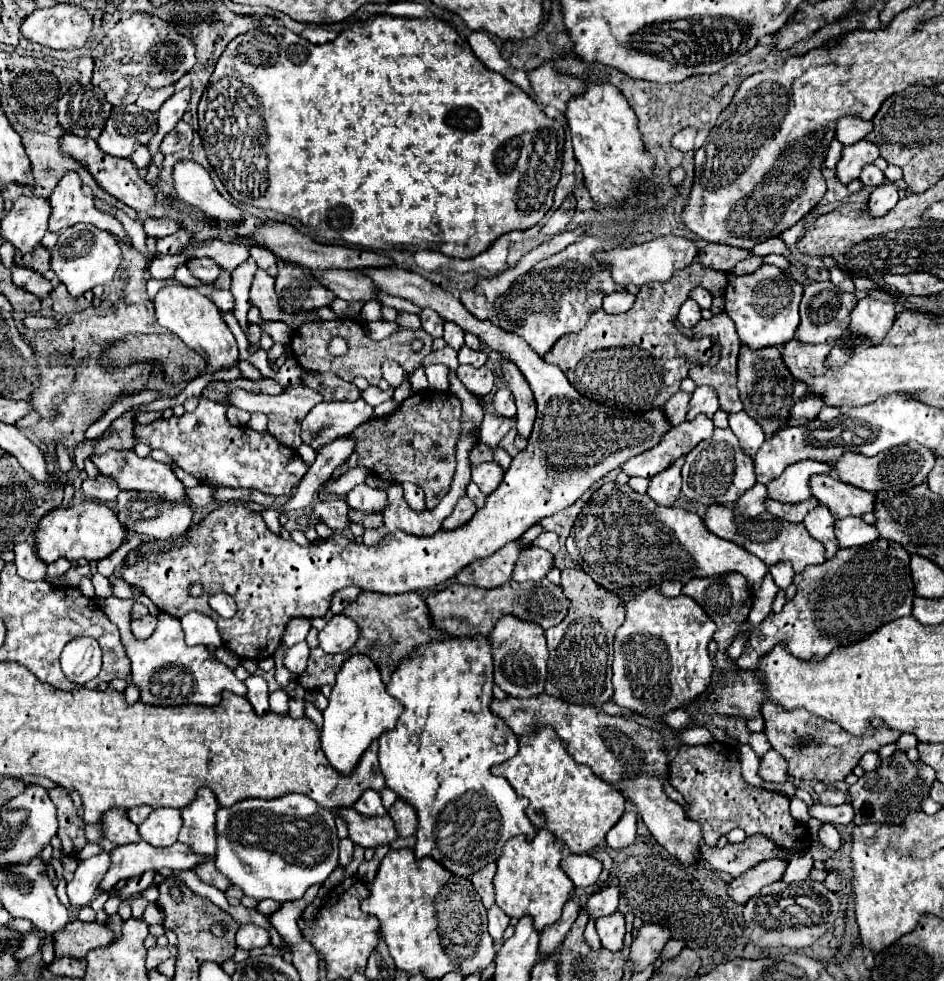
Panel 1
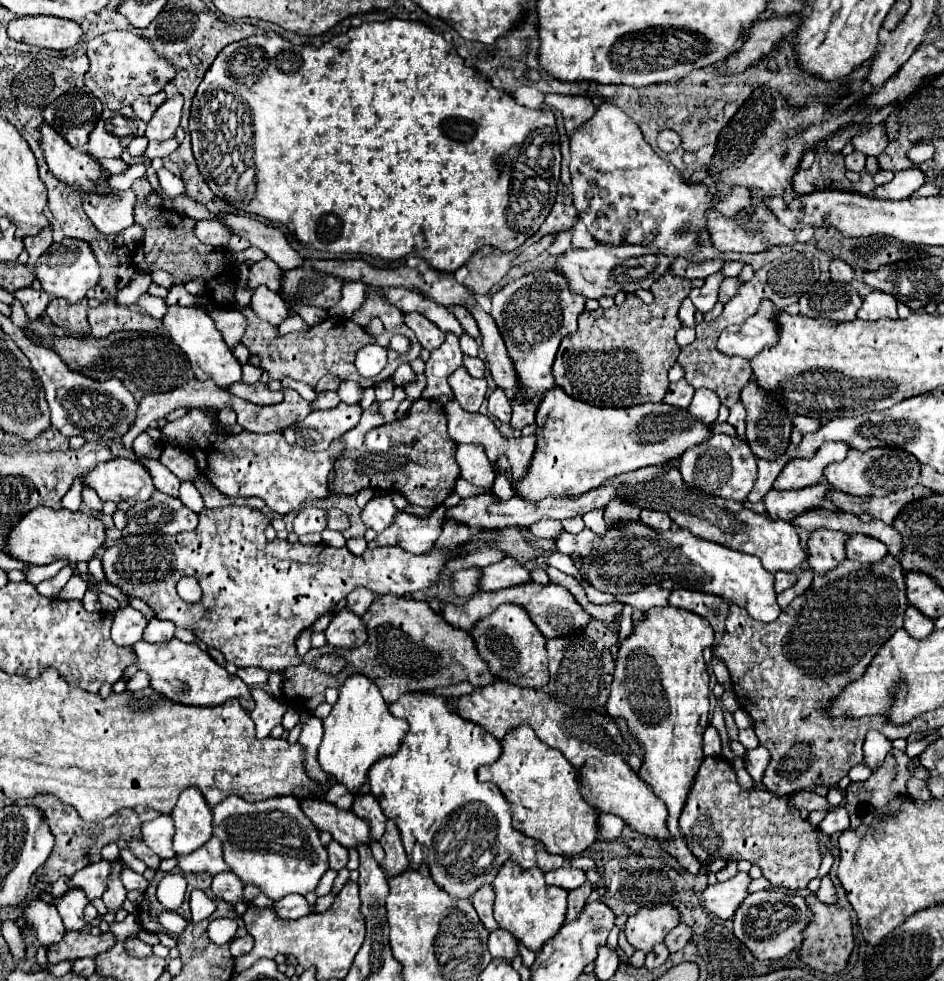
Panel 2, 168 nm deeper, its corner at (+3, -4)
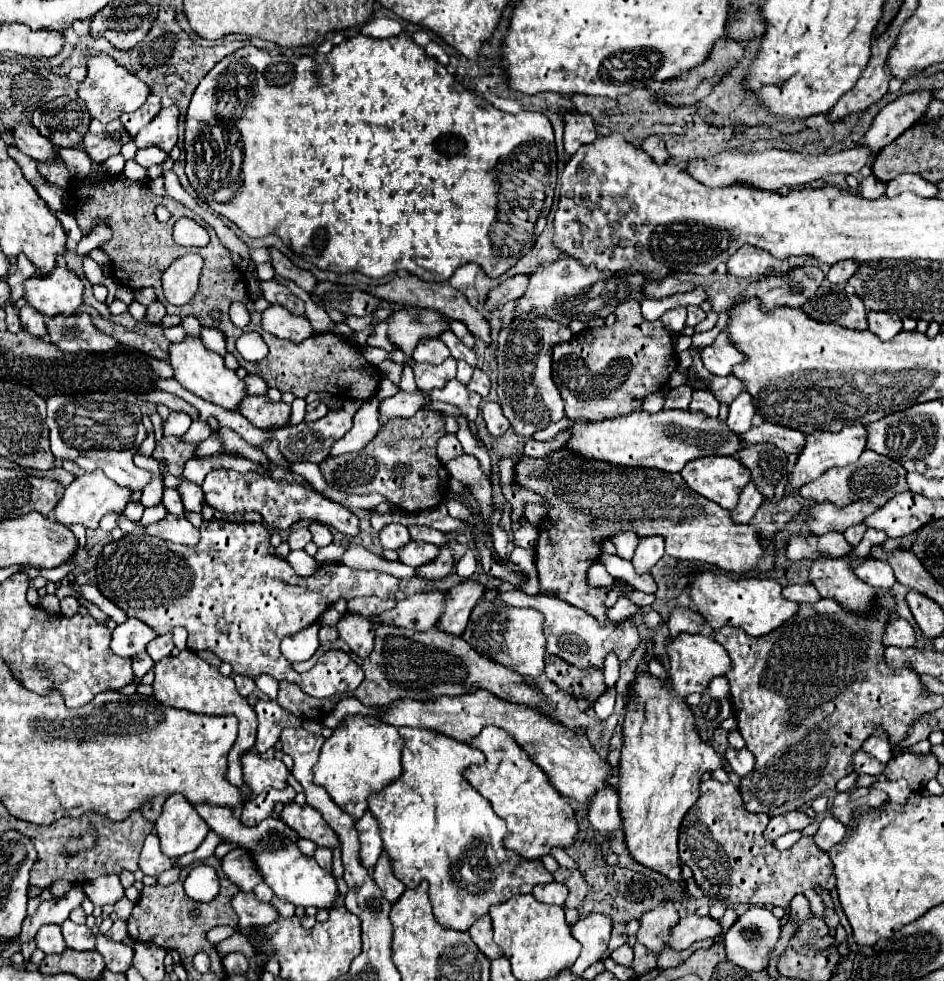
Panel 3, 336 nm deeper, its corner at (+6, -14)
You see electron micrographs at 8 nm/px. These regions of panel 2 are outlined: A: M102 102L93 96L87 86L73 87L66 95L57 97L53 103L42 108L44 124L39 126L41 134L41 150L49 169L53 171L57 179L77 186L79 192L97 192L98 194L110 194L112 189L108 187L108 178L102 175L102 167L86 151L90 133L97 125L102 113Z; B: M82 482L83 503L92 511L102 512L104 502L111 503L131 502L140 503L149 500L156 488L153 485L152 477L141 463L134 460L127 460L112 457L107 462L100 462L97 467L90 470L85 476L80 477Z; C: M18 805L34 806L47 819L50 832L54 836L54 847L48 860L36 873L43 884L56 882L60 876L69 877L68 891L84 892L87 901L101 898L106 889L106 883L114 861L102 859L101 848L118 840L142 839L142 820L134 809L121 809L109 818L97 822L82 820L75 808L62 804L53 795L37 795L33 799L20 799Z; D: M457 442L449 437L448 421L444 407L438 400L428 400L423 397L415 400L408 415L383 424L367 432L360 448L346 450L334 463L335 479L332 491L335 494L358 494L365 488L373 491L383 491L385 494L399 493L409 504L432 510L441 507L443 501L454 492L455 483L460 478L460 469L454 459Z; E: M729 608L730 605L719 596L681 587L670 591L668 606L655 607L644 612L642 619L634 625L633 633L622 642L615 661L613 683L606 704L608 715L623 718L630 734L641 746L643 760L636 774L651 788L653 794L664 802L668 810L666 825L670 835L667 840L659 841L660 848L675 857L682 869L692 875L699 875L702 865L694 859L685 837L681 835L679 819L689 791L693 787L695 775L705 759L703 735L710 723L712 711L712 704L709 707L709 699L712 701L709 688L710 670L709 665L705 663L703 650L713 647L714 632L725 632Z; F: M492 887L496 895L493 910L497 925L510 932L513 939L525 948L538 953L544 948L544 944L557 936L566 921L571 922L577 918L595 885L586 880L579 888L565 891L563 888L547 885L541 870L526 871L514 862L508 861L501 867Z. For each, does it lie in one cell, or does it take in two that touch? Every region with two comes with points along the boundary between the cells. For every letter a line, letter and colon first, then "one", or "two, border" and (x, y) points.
A: two, border (44, 123), (48, 123), (73, 147), (85, 151)
B: two, border (83, 488), (85, 486), (92, 490), (102, 503)
C: two, border (102, 859), (85, 865), (69, 877)
D: one
E: two, border (668, 606), (679, 607), (701, 615), (714, 631)
F: two, border (568, 891), (566, 895), (566, 920)

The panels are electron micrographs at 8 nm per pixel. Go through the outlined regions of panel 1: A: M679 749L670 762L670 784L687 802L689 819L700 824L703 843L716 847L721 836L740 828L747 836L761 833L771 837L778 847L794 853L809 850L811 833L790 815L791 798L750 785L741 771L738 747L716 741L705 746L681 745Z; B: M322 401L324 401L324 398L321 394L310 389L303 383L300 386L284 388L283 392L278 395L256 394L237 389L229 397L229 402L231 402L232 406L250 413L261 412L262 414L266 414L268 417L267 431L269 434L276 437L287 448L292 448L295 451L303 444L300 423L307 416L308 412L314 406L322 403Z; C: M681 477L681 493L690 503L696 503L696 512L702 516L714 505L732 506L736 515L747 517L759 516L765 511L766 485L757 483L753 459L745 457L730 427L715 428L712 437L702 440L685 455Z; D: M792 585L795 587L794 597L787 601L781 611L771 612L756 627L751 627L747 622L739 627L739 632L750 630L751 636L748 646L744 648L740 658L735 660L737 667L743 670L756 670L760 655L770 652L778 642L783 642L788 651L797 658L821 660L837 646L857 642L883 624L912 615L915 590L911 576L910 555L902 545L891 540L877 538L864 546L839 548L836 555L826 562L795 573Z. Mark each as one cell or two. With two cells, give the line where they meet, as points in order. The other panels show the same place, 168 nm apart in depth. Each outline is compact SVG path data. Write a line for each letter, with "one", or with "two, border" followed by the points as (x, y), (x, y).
A: one
B: one
C: two, border (757, 483), (750, 486), (732, 505)
D: one

